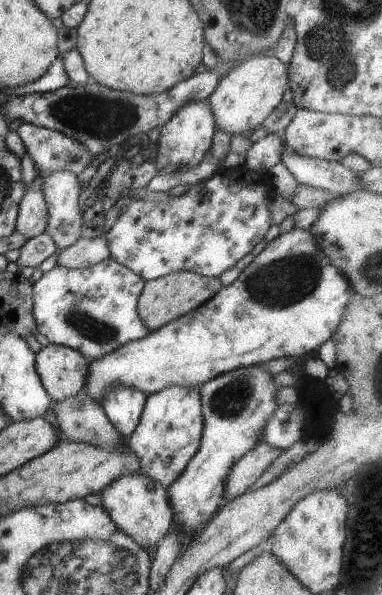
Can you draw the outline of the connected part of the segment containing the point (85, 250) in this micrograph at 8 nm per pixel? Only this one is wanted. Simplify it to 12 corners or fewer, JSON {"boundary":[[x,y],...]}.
{"boundary":[[105,236],[61,249],[57,265],[75,270],[111,257]]}

